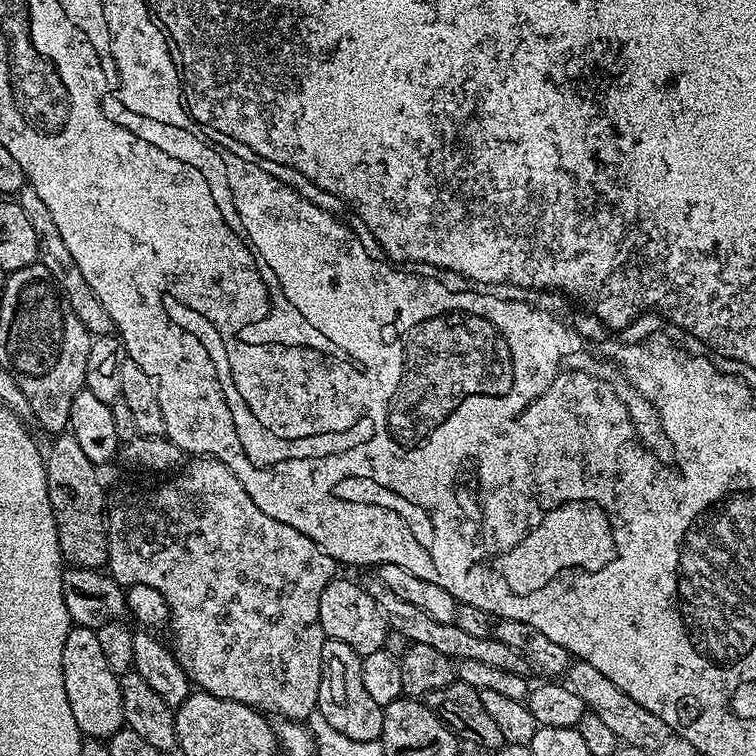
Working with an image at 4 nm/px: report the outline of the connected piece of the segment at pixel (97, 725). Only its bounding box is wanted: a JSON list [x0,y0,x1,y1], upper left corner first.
[62,626,125,738]

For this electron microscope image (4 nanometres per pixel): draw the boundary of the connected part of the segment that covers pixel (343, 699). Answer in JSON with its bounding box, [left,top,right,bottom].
[317,639,383,742]

